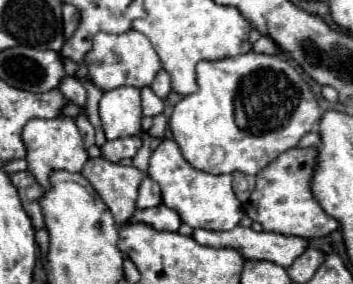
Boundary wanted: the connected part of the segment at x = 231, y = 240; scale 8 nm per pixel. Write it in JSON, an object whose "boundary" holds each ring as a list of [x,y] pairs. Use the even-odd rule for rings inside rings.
{"boundary":[[[241,225],[231,231],[193,229],[193,239],[209,247],[231,247],[245,259],[271,261],[281,267],[289,267],[307,249],[307,241],[301,237],[285,237],[271,231],[257,233],[251,227]]]}

